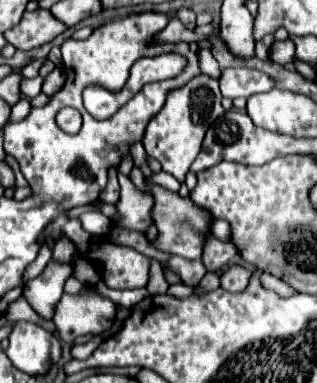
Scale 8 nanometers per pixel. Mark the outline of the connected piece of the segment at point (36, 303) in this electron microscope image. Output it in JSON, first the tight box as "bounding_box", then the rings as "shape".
{"bounding_box":[23,260,71,320],"shape":[[[51,260],[47,268],[25,284],[23,296],[31,308],[45,320],[51,320],[55,314],[55,304],[63,296],[63,284],[71,276],[71,264],[59,264]]]}

